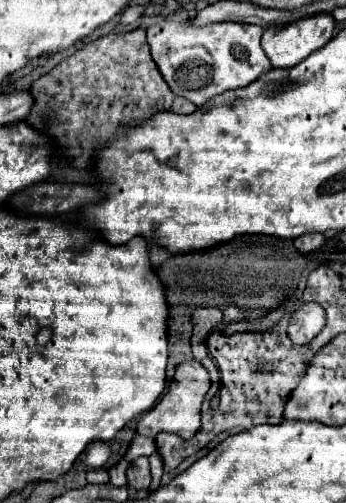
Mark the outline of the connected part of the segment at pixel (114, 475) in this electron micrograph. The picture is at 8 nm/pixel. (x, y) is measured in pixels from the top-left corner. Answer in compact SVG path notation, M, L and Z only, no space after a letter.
M122 459L122 461L118 461L112 469L108 469L108 473L110 473L110 483L112 483L114 487L126 485L126 467L128 467L128 461Z

